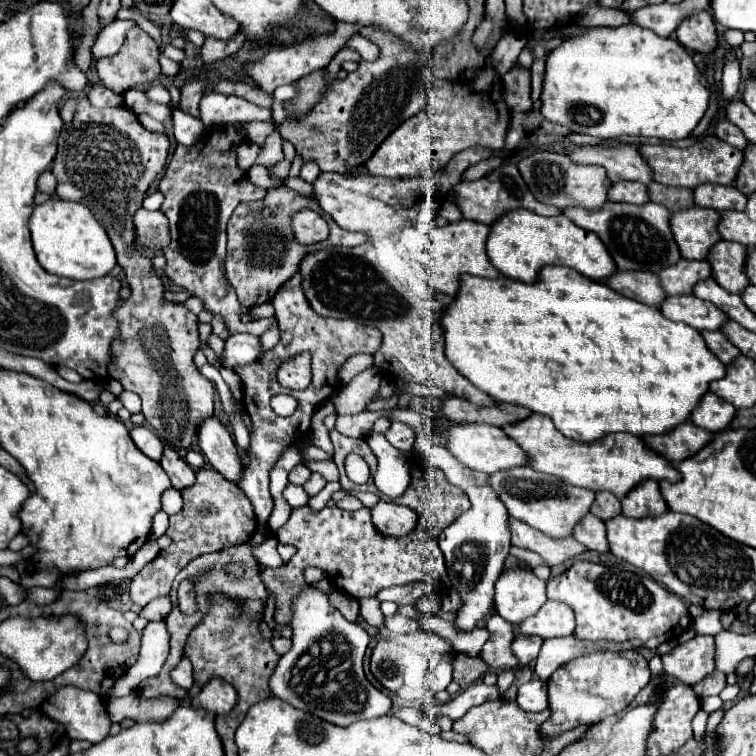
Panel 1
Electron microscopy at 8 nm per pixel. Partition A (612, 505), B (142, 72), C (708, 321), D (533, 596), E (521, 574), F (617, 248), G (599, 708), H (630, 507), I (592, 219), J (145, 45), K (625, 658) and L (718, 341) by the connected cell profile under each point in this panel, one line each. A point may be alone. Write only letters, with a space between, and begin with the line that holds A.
A
B J
C
D E
F I
G K
H
L

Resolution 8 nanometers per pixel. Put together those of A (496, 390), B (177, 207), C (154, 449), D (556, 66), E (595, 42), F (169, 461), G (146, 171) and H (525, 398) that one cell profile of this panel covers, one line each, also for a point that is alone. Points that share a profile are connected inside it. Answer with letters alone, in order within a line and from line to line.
A H
B
C
D E
F
G

